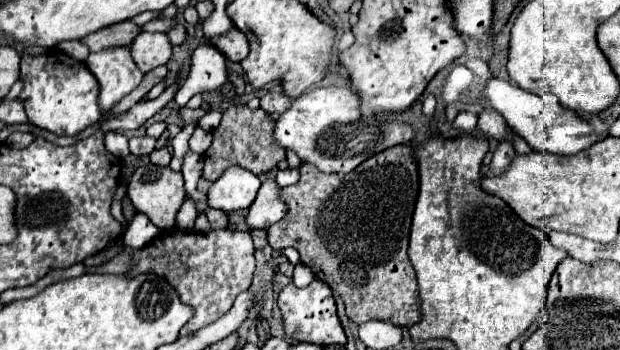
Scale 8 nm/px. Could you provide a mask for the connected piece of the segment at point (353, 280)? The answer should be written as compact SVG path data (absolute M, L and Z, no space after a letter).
M398 144L398 146L386 148L384 152L364 160L350 174L324 174L324 172L316 170L312 164L302 164L300 166L300 180L294 186L288 186L288 188L280 190L280 200L286 202L288 212L286 212L286 216L280 222L276 222L276 224L272 224L268 228L268 242L276 250L278 248L286 248L286 246L296 248L300 252L300 262L306 264L314 272L316 278L326 282L332 290L336 290L342 296L342 300L346 304L346 314L356 324L364 324L368 320L388 320L390 324L396 324L396 326L402 326L402 328L406 326L408 328L408 326L412 326L412 324L416 324L420 320L416 276L414 276L414 268L412 268L410 258L408 258L408 232L410 232L410 222L412 222L416 198L418 198L418 162L416 162L416 156L414 156L414 148L410 144Z

